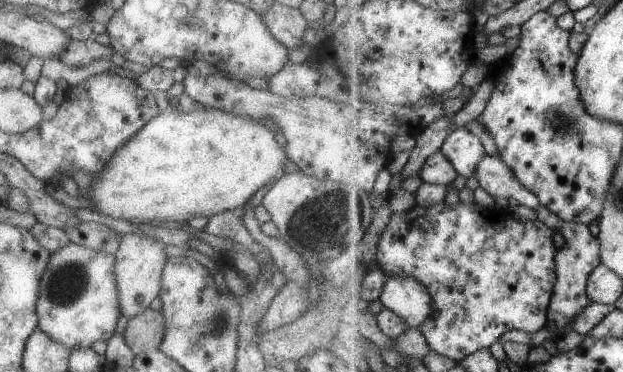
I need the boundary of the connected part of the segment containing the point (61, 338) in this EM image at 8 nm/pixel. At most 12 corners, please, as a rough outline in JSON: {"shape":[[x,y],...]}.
{"shape":[[71,242],[40,276],[38,327],[70,350],[120,316],[114,256]]}

